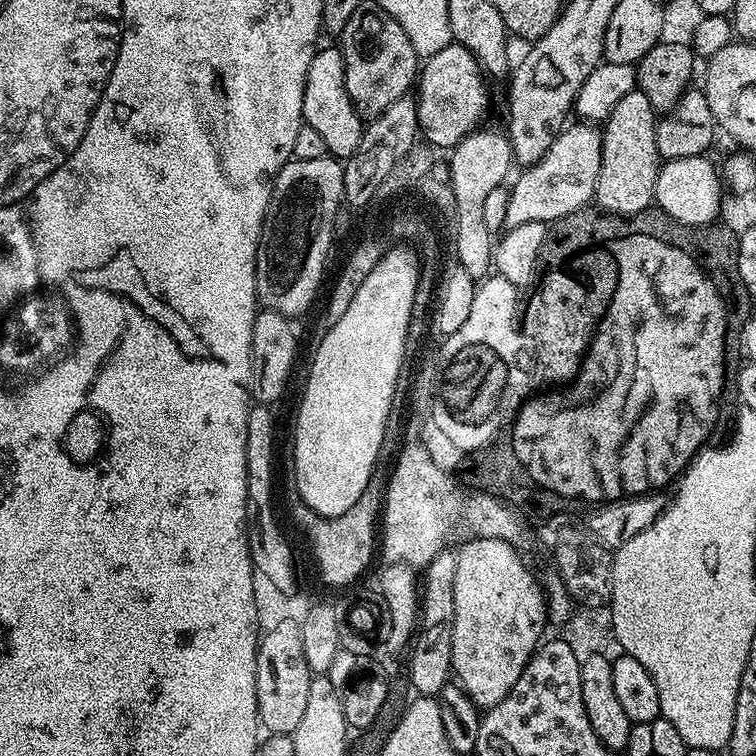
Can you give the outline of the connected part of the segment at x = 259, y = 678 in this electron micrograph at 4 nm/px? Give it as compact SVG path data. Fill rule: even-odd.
M280 620L266 632L256 645L256 701L260 727L268 734L292 734L306 711L314 677L302 646L301 621Z

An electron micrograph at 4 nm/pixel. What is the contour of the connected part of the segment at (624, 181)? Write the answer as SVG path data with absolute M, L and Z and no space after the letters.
M639 90L626 94L602 124L602 162L598 170L595 203L613 216L637 216L653 207L656 179L662 163L656 145L658 114L650 106L650 98Z

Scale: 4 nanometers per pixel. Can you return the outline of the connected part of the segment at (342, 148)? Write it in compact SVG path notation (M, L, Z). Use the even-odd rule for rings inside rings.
M320 46L312 55L310 70L306 70L302 114L303 123L314 126L314 131L326 142L331 155L347 158L354 154L354 150L358 150L358 142L362 142L366 124L354 102L350 102L350 94L346 90L346 66L339 47Z

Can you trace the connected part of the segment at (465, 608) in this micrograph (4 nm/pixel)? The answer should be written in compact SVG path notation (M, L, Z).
M475 538L469 539L468 544L464 548L464 553L459 553L456 561L456 573L454 574L454 638L452 639L452 670L455 679L458 681L464 693L473 700L477 708L487 710L498 706L498 702L502 702L502 698L506 698L506 694L510 694L510 690L514 686L514 682L518 682L518 674L522 674L522 670L528 664L528 660L537 650L541 643L542 637L545 635L544 624L549 623L548 619L548 605L541 581L538 576L535 576L530 569L524 565L524 560L521 553L514 546L510 546L504 540L498 538L482 538L477 540Z

